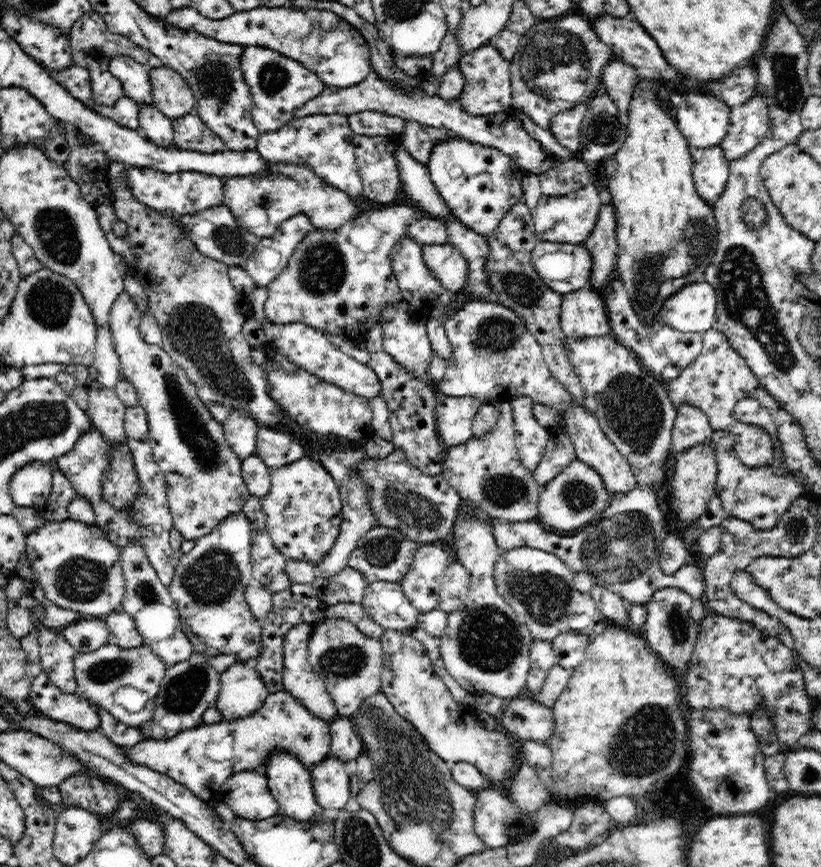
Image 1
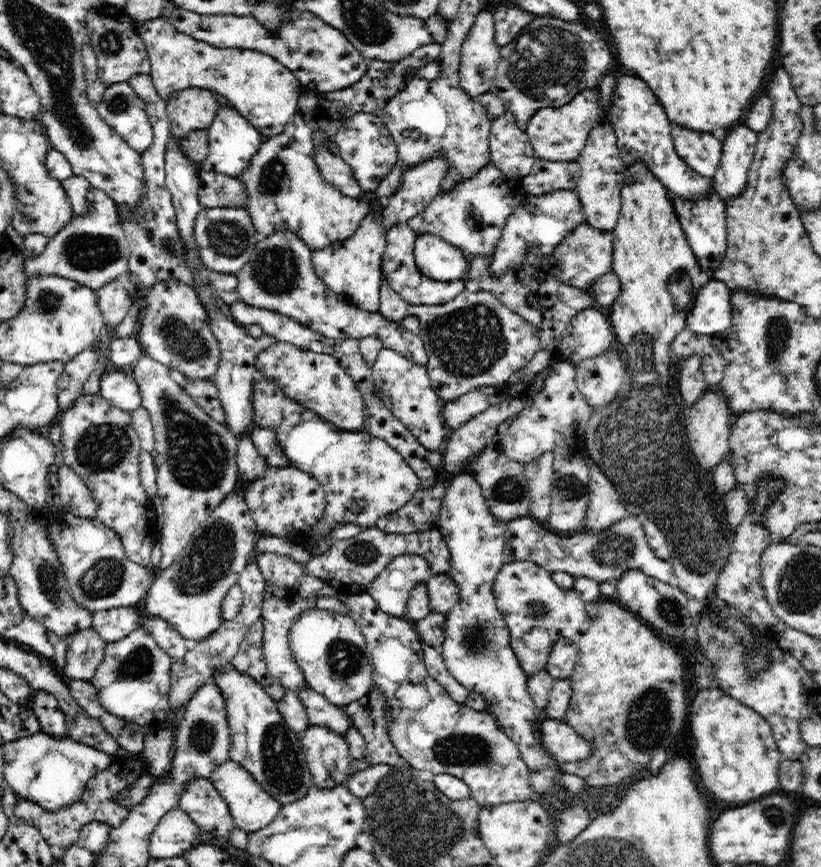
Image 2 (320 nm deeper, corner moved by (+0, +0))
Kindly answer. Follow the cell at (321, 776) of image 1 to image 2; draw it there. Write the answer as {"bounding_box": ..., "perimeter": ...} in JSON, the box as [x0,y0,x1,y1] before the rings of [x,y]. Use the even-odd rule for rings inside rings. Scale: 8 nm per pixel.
{"bounding_box":[301,725,350,788],"perimeter":[[[308,725],[301,734],[301,747],[318,788],[346,784],[350,777],[350,749],[344,737],[326,727]]]}

